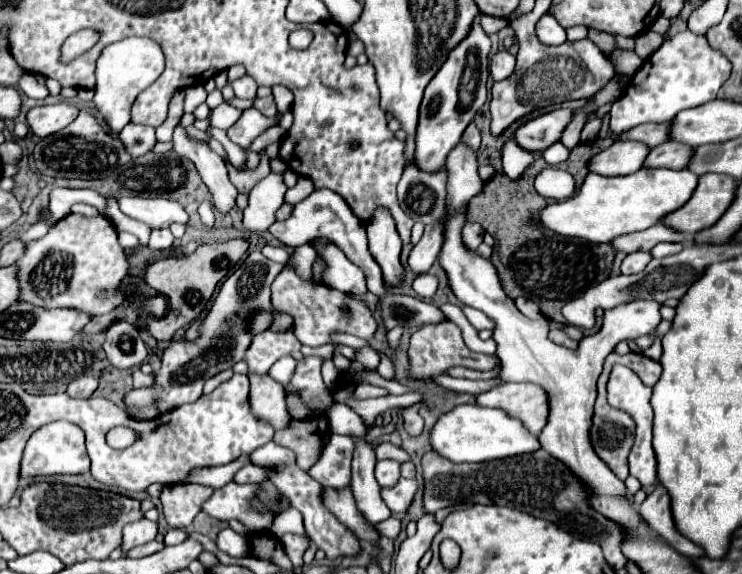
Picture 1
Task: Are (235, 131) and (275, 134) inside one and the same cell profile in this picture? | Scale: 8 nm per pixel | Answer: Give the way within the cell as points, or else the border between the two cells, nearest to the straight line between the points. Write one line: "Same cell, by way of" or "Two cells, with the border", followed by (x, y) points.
Two cells, with the border (245, 150), (246, 148), (249, 148), (253, 141), (267, 129), (279, 125)

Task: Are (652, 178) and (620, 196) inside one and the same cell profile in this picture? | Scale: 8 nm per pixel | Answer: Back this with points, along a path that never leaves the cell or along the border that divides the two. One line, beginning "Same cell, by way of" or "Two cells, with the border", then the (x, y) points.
Same cell, by way of (635, 185)

